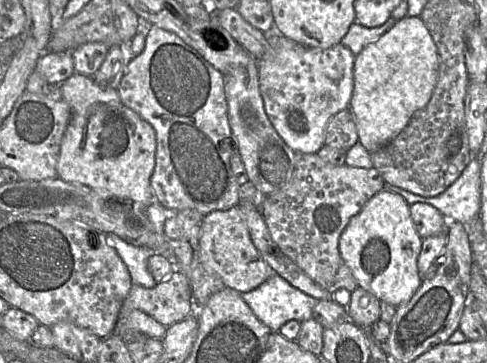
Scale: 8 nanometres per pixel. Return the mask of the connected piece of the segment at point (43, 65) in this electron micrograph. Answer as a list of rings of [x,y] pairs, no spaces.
[[[46,51],[35,67],[51,86],[58,86],[75,73],[71,52]]]

